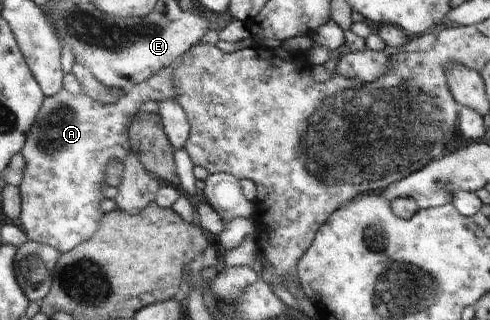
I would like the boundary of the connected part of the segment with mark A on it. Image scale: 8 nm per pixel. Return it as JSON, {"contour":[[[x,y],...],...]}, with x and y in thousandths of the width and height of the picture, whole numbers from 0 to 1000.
{"contour":[[[353,206],[345,213],[329,216],[322,228],[316,228],[312,247],[300,250],[290,259],[273,263],[261,291],[243,303],[233,322],[212,322],[194,303],[182,300],[173,291],[149,294],[137,278],[124,278],[116,294],[96,303],[88,319],[86,338],[78,353],[76,375],[69,381],[67,400],[59,413],[59,425],[53,431],[53,450],[45,466],[45,484],[53,506],[51,538],[37,581],[43,609],[41,678],[35,688],[35,700],[45,709],[61,753],[76,753],[78,759],[94,759],[100,769],[112,772],[124,794],[147,784],[165,766],[169,753],[182,750],[200,725],[200,713],[208,703],[210,678],[214,678],[216,659],[206,656],[206,631],[214,625],[214,531],[218,531],[218,500],[231,506],[231,500],[245,500],[251,506],[257,481],[265,475],[265,434],[263,400],[265,375],[271,363],[280,359],[286,347],[286,331],[300,313],[327,316],[329,309],[357,309],[363,291],[363,275],[355,266],[355,244],[351,234]]]}

